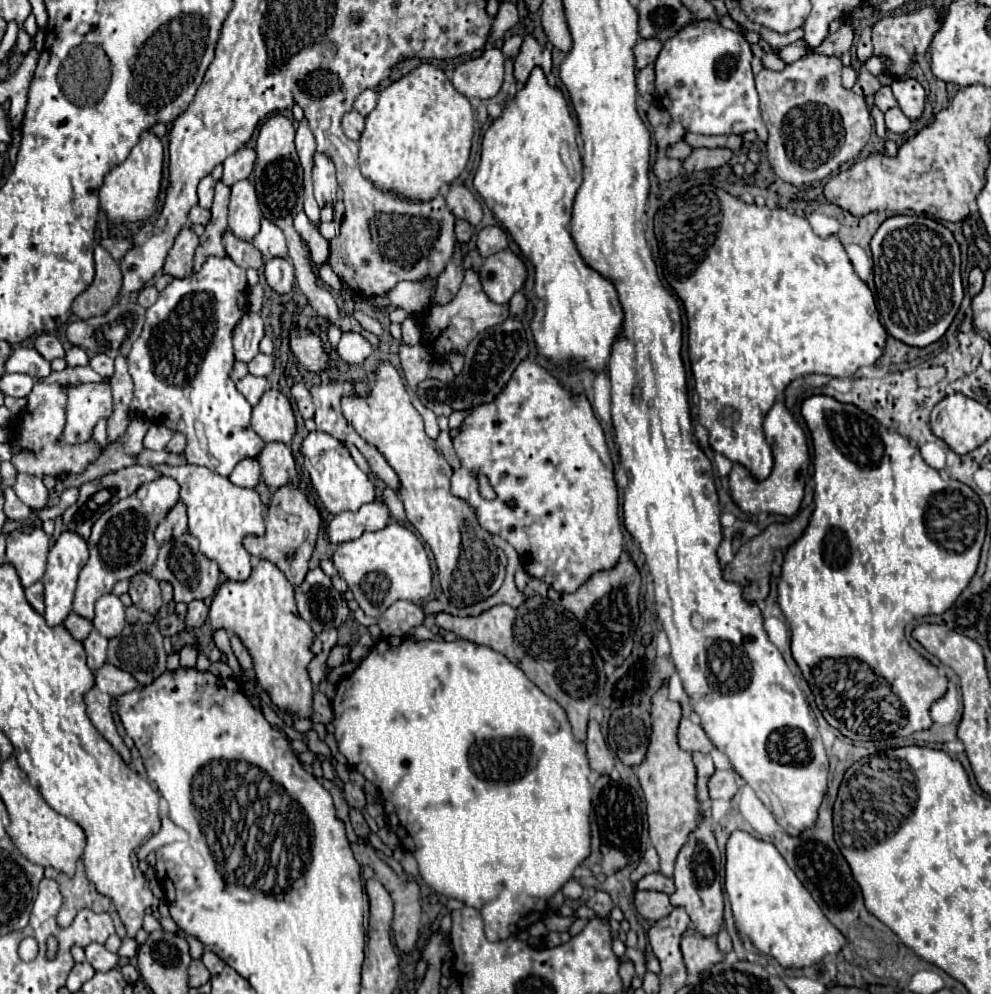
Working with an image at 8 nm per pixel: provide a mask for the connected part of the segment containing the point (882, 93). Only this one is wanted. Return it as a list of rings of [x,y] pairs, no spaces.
[[[883,86],[883,88],[875,94],[875,104],[879,106],[881,112],[887,112],[889,108],[895,108],[895,106],[897,106],[895,96],[891,94],[891,88],[889,88],[889,86]]]

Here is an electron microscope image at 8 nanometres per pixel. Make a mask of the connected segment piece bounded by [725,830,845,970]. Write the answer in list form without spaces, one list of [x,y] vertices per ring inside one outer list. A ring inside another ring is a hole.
[[[737,830],[727,842],[725,858],[725,890],[733,908],[735,926],[739,934],[747,936],[759,952],[773,956],[783,968],[799,970],[821,962],[827,954],[837,954],[845,946],[845,936],[825,918],[825,914],[819,910],[819,904],[811,898],[807,888],[799,882],[795,872],[787,866],[783,856],[771,842],[757,840],[751,834]]]

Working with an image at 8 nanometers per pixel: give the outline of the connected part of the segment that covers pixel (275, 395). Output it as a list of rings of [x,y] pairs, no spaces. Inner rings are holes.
[[[267,390],[261,402],[253,408],[251,418],[253,430],[263,438],[263,442],[291,444],[297,428],[291,402],[279,390]]]

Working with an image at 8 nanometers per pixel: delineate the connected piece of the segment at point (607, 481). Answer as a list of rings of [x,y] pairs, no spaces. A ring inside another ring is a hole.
[[[521,362],[519,368],[515,370],[513,378],[509,380],[509,384],[503,388],[503,392],[495,398],[495,402],[491,404],[485,404],[479,408],[479,416],[469,416],[463,420],[463,424],[459,426],[459,434],[455,436],[453,440],[453,446],[455,446],[455,452],[457,452],[457,458],[461,460],[461,468],[453,472],[451,476],[451,492],[465,500],[471,510],[475,512],[481,528],[485,528],[487,532],[491,534],[499,534],[501,538],[505,538],[519,554],[519,560],[523,562],[525,566],[525,572],[531,576],[531,578],[537,578],[545,584],[549,584],[555,592],[559,594],[571,594],[575,592],[583,582],[587,582],[587,578],[591,578],[591,574],[597,574],[599,570],[611,570],[611,566],[617,566],[619,562],[619,556],[623,552],[623,532],[621,532],[621,524],[619,524],[619,516],[617,516],[617,486],[615,486],[615,480],[613,480],[613,462],[611,462],[611,456],[609,456],[609,448],[607,448],[607,442],[605,442],[605,434],[603,434],[603,428],[601,424],[597,422],[593,410],[591,410],[591,404],[585,400],[585,396],[579,396],[579,398],[573,398],[547,370],[543,370],[541,366],[537,366],[535,362]],[[477,474],[483,474],[487,476],[491,488],[495,490],[495,500],[485,500],[481,494],[479,494],[479,482],[477,482]],[[509,500],[515,500],[517,502],[517,508],[511,510],[507,506]]]

